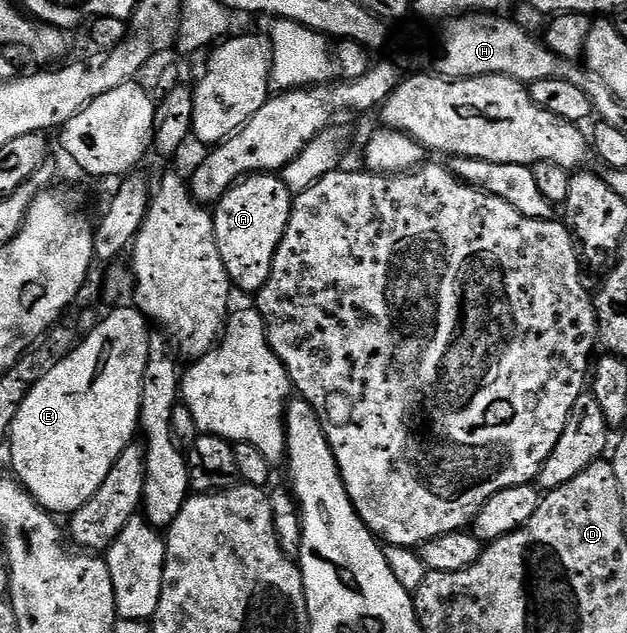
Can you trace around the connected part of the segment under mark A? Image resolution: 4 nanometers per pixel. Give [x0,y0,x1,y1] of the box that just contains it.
[213,174,292,294]

